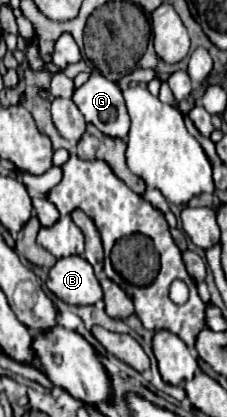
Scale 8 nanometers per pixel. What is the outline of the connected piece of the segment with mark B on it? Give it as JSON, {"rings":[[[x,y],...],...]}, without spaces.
{"rings":[[[82,256],[60,258],[50,270],[46,286],[66,304],[86,306],[102,300],[102,286]]]}

